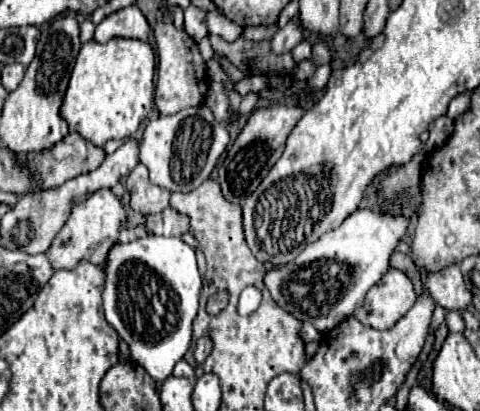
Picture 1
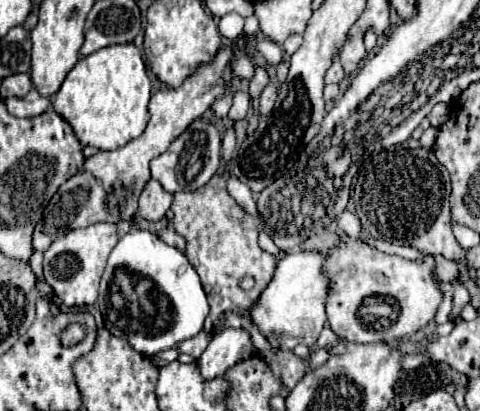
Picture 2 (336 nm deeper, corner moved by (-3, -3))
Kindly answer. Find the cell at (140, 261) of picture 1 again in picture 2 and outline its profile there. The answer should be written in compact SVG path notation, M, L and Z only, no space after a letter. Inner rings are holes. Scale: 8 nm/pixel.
M132 229L112 249L112 253L108 257L108 265L106 265L102 281L100 281L98 305L100 305L102 317L104 317L106 329L116 337L124 337L134 351L138 351L146 357L152 357L160 351L178 347L182 341L198 335L202 331L204 319L210 311L206 293L198 279L198 273L190 265L188 257L182 251L178 251L176 247L166 245L156 233L142 231L142 229Z

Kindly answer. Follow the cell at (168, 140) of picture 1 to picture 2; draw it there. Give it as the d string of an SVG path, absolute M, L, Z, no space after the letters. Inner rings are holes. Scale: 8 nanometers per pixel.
M194 121L172 145L168 147L166 153L158 155L152 161L152 177L168 191L196 191L204 187L210 177L218 171L220 167L220 133L212 123L206 121ZM204 131L204 133L202 133ZM214 147L214 149L212 149Z

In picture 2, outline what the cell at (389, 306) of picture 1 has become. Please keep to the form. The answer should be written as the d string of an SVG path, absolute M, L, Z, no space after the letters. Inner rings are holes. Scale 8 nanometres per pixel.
M342 233L340 247L328 251L326 273L332 279L326 303L328 325L338 337L356 343L404 339L426 327L442 301L432 257L408 261L398 255L386 255L376 247L350 239L346 233Z

